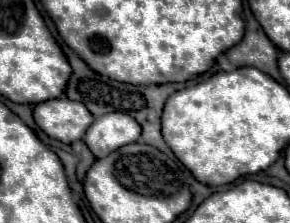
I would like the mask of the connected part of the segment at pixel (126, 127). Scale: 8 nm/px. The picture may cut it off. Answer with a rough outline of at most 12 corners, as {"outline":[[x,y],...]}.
{"outline":[[111,112],[87,128],[83,142],[95,158],[141,138],[125,112]]}

